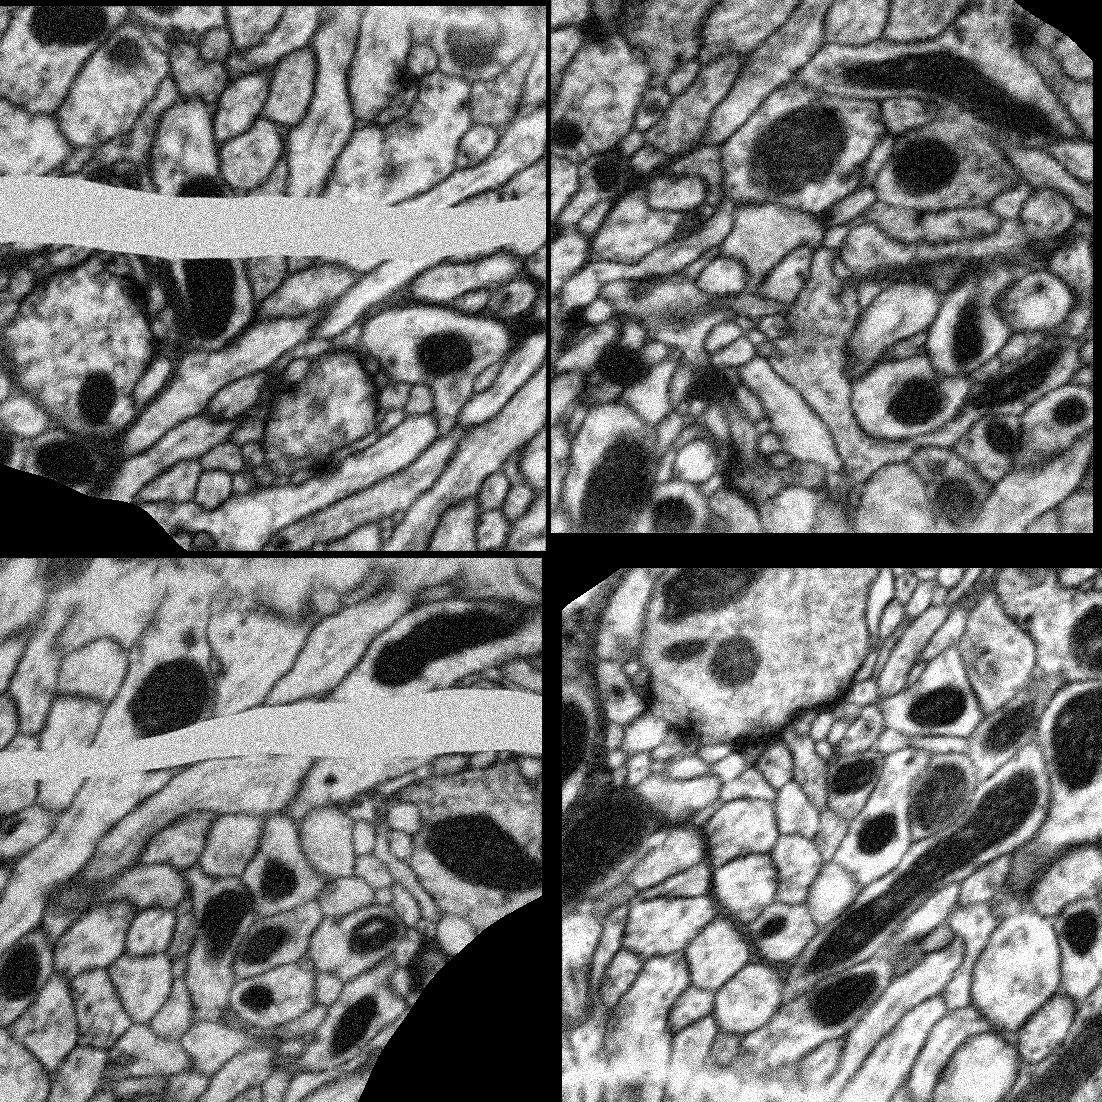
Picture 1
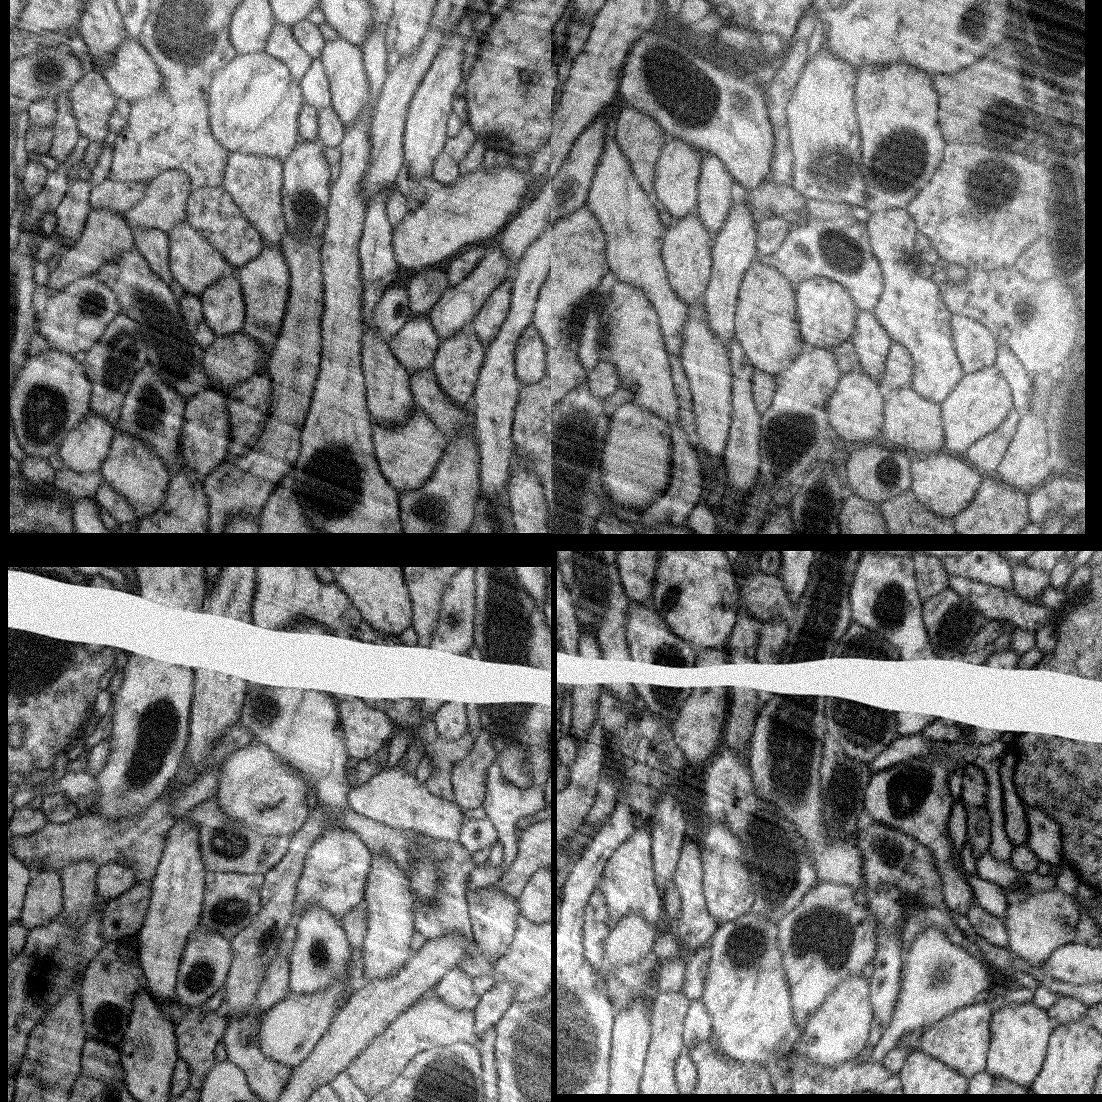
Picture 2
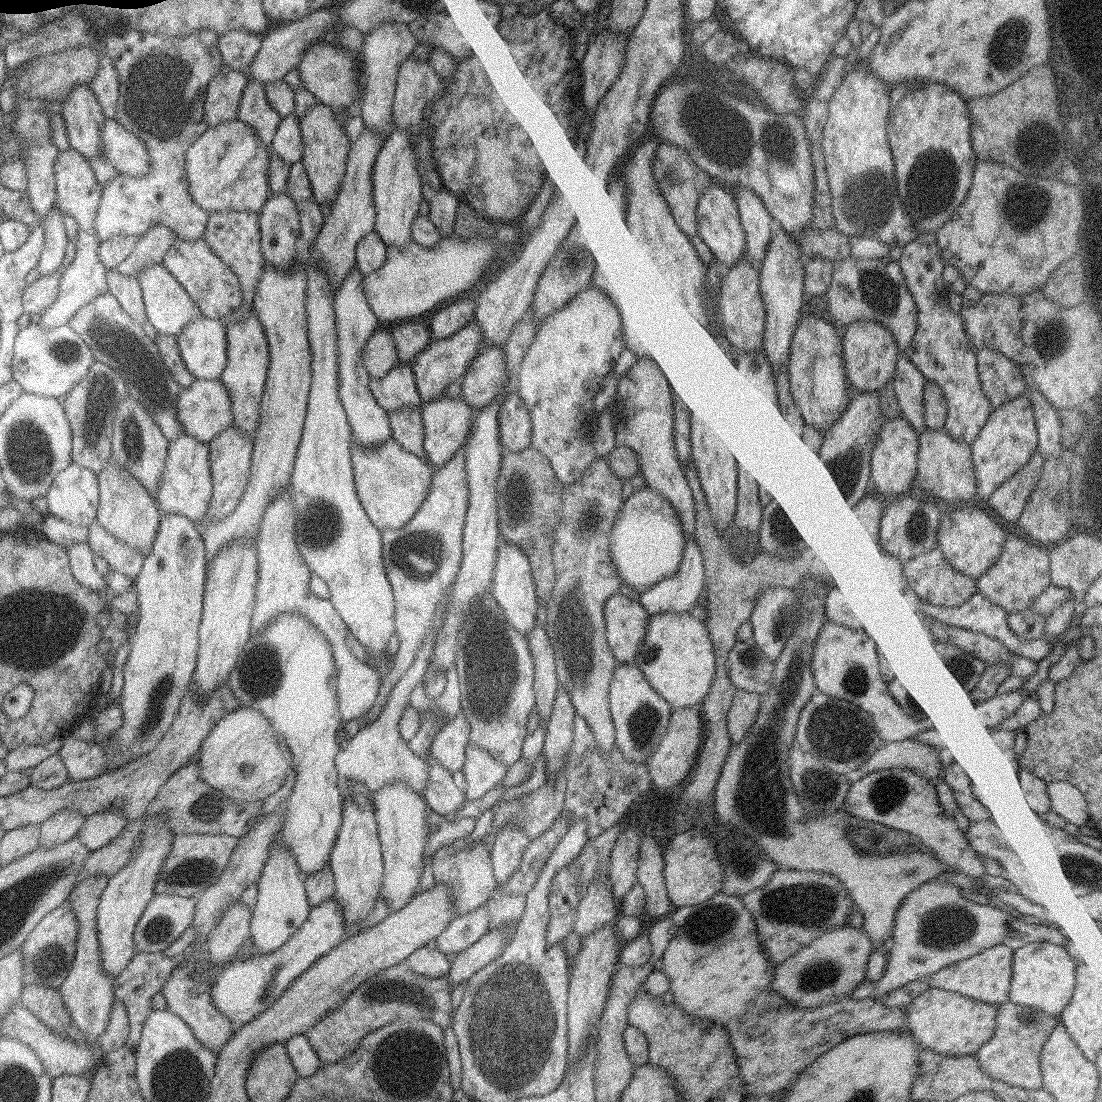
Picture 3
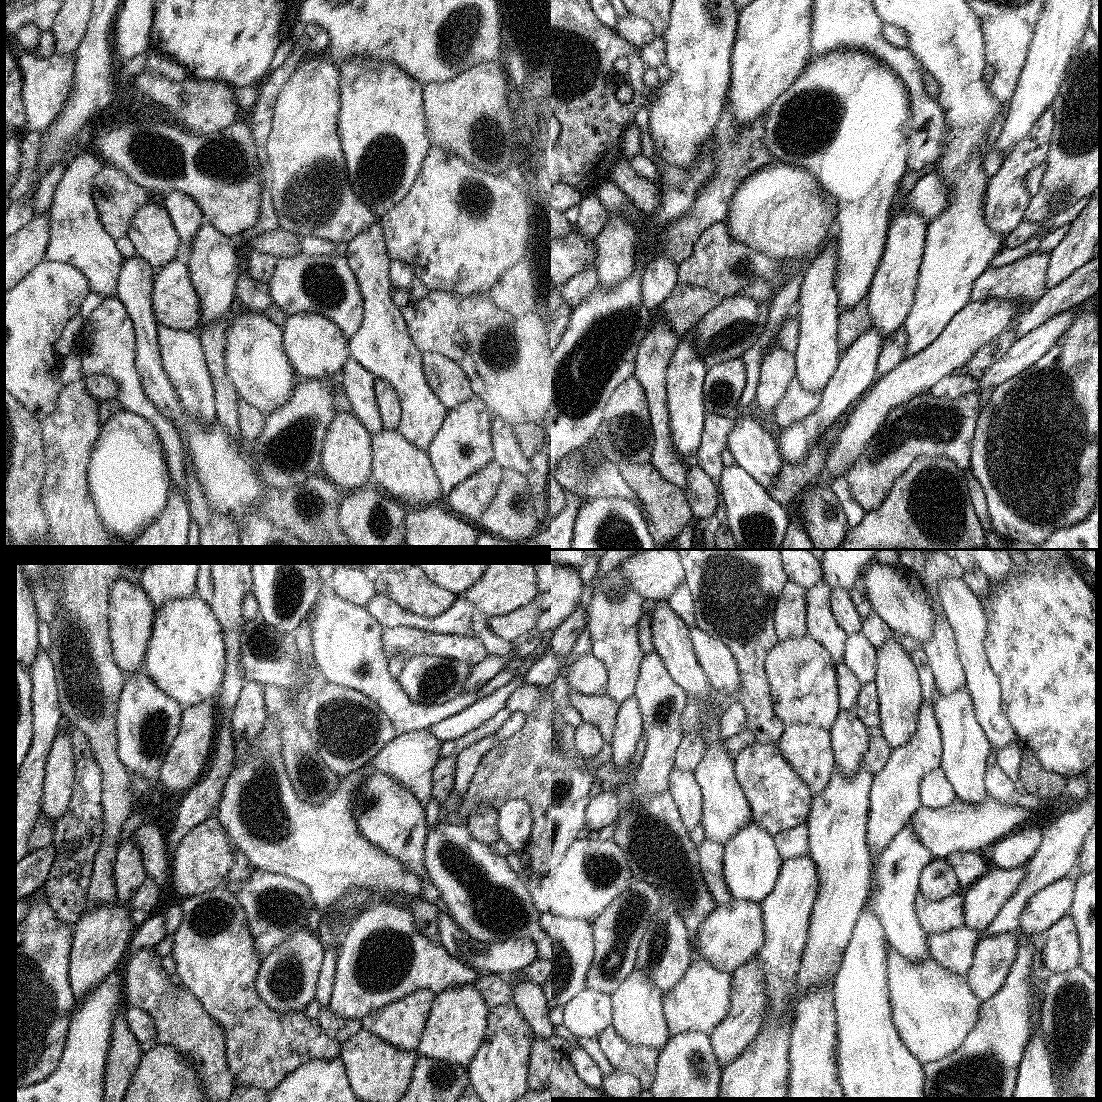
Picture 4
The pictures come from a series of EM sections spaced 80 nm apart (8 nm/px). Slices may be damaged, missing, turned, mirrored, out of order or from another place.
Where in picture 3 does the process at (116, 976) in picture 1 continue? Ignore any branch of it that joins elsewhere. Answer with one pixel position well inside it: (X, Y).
(169, 307)

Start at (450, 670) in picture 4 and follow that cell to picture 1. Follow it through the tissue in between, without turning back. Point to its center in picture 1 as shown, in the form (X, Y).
(851, 779)

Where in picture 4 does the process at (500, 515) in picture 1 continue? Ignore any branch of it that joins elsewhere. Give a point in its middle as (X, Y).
(862, 658)

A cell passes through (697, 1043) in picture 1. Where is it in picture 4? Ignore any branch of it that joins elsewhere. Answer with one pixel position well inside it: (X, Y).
(359, 384)

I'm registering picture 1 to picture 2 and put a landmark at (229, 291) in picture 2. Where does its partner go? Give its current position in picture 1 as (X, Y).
(133, 948)

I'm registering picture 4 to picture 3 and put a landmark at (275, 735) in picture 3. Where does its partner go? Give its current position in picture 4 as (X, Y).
(820, 188)

